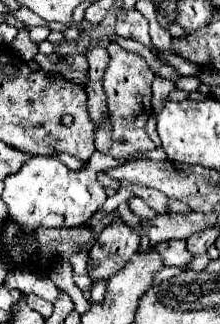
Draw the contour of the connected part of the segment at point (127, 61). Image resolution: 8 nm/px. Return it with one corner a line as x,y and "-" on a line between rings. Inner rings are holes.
111,43
107,47
109,51
109,65
105,67
103,73
103,89
107,95
107,105
109,105
109,119
113,125
113,147
109,151
111,157
115,159
131,159
139,149
143,151
151,151
155,149
155,143
147,137
145,133
145,121
151,113
151,81
155,77
155,73
151,71
151,67
147,65
147,61
137,55
131,53
123,47
119,47
117,43

